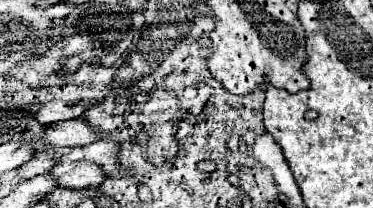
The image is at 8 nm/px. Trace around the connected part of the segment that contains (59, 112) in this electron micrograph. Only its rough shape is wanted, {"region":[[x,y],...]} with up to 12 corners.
{"region":[[52,100],[34,117],[42,124],[80,118],[88,100]]}

